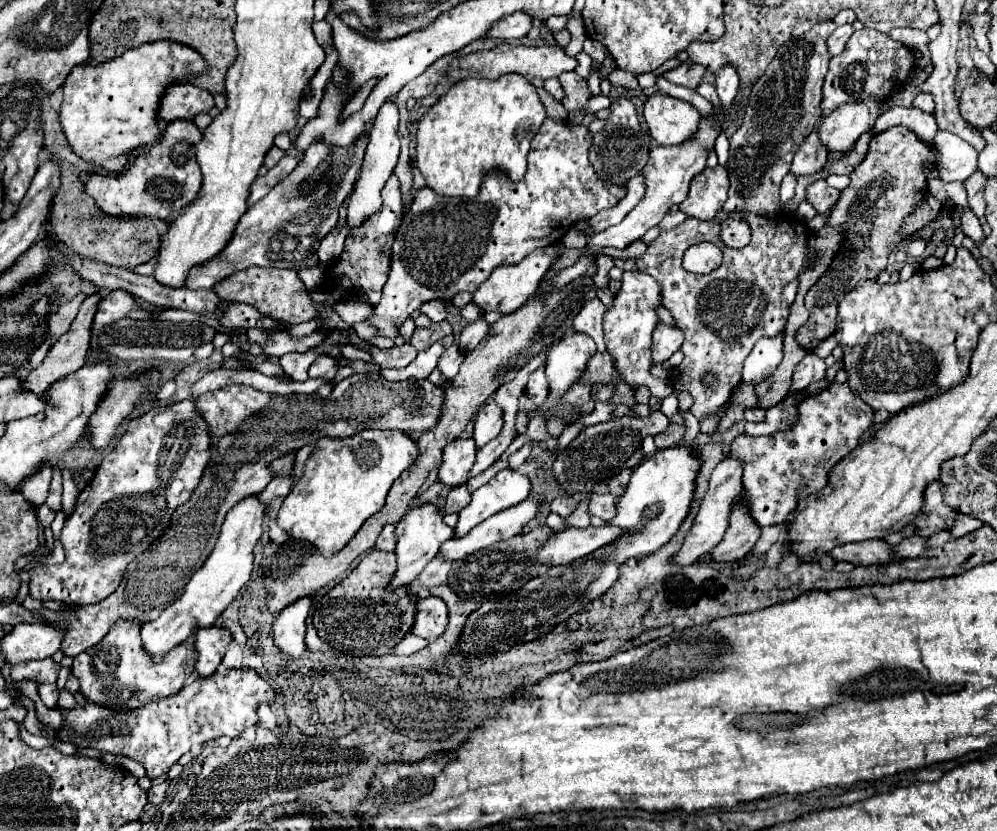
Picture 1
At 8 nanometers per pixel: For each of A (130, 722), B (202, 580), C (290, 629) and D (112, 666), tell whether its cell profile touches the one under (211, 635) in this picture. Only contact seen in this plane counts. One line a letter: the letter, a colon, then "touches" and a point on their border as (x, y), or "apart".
A: touches (209, 675)
B: touches (204, 627)
C: apart
D: touches (196, 653)

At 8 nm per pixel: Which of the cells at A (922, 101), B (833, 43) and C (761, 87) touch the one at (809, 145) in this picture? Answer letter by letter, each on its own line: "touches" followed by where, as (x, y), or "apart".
A: apart
B: apart
C: touches (798, 148)

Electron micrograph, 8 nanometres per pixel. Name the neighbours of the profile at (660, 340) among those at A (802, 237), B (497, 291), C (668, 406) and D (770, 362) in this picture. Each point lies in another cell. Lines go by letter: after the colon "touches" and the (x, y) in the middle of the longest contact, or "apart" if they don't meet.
A: touches (683, 335)
B: apart
C: apart
D: apart

